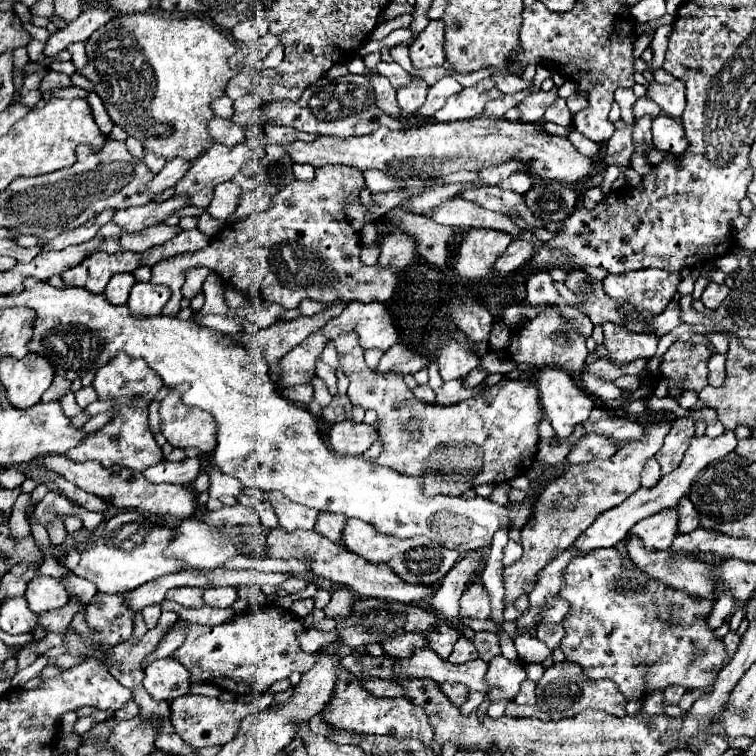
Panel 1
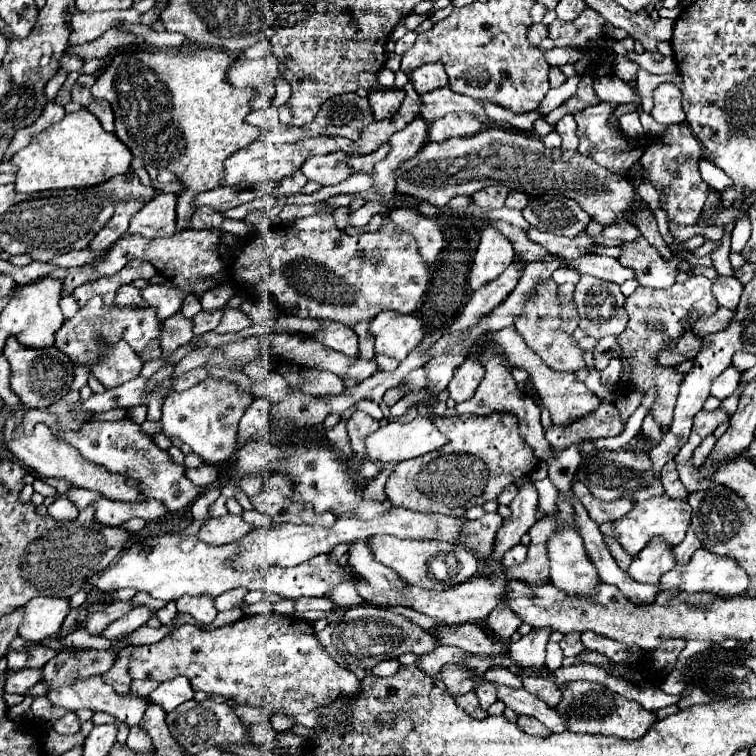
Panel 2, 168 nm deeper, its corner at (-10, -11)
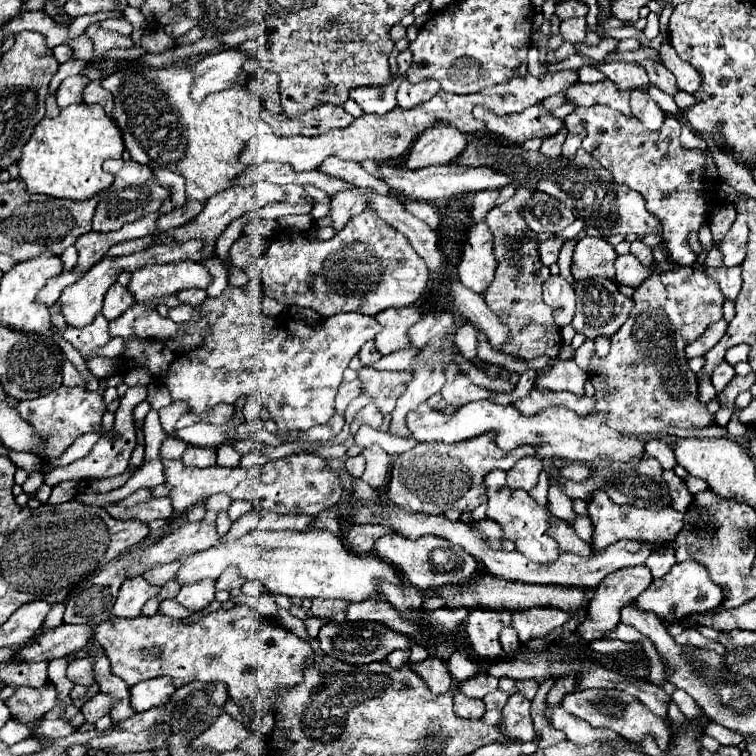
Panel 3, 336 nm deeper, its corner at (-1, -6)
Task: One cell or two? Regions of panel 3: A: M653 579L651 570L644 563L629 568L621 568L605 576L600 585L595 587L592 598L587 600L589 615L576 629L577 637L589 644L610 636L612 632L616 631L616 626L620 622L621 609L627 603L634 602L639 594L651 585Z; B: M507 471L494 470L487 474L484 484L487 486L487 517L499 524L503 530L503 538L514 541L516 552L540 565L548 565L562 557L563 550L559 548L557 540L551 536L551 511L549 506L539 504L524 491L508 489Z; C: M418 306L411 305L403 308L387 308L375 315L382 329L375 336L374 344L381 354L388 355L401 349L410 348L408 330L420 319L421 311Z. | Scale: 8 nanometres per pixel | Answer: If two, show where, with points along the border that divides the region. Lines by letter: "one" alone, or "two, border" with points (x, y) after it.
A: one
B: one
C: one

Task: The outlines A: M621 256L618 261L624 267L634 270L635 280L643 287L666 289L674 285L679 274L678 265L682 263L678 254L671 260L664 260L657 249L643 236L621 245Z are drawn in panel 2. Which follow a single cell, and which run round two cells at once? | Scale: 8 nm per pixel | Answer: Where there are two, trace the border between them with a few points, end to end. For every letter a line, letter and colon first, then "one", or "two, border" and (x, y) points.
A: one

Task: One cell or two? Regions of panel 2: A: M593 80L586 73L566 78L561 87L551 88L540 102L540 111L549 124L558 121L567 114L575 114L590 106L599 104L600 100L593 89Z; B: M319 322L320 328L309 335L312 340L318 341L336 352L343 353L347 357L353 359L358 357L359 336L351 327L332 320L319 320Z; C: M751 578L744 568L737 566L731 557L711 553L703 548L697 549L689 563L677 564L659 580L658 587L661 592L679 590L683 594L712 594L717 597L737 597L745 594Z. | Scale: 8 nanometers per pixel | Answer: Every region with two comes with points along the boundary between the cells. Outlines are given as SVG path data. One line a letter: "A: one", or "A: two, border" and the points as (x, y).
A: two, border (583, 74), (575, 92), (545, 116)
B: one
C: one

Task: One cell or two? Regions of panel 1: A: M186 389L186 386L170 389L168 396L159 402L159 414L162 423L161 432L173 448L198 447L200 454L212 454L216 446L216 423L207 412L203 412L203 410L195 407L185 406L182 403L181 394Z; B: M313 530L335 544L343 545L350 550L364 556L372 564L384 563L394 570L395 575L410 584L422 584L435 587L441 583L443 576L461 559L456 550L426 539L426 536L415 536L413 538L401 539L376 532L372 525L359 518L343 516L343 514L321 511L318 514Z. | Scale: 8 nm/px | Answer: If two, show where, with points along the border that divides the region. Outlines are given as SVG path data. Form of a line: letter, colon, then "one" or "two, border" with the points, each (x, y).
A: one
B: two, border (347, 517), (340, 535), (340, 541), (343, 544)

